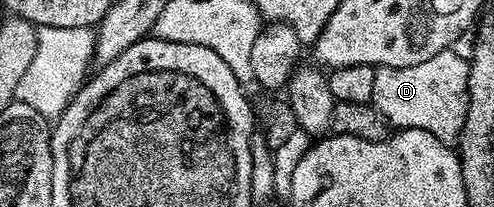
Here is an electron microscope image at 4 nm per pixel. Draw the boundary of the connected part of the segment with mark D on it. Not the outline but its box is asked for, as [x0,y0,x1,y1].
[372,48,469,141]

